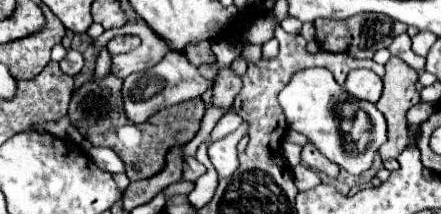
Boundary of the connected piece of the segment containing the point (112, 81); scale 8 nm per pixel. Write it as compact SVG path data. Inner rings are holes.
M106 74L104 78L92 76L88 82L84 82L78 90L74 90L68 106L68 120L72 126L82 132L86 140L90 140L94 146L106 146L120 154L120 158L126 164L126 174L130 182L144 180L154 176L162 170L164 158L170 146L188 142L196 136L200 128L200 120L204 114L204 102L202 98L192 98L188 102L164 108L152 115L148 120L150 124L132 124L126 118L124 104L122 104L122 80L116 74Z

